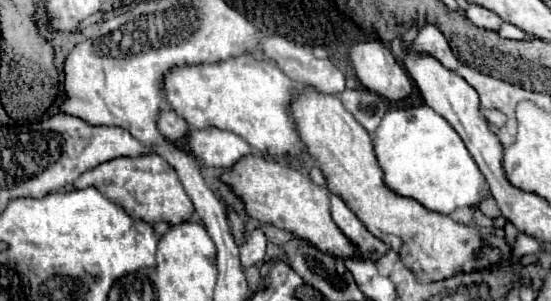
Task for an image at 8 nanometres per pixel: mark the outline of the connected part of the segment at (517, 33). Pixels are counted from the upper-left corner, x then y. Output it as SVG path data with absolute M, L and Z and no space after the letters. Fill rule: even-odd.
M503 22L503 24L501 24L499 34L501 34L503 38L511 38L511 40L523 40L523 38L525 38L525 32L523 32L523 30L519 30L517 26L507 24L507 22Z

